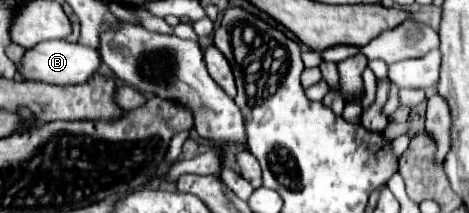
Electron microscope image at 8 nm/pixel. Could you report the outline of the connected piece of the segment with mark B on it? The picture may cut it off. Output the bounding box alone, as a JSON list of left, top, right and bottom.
[20,41,102,85]

